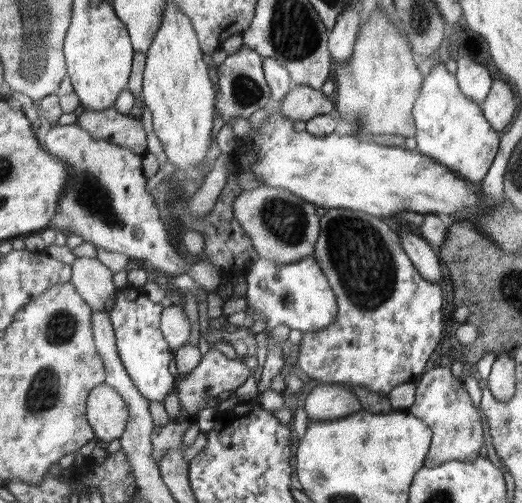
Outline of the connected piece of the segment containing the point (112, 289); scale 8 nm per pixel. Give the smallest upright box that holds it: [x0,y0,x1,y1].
[70,257,118,316]

